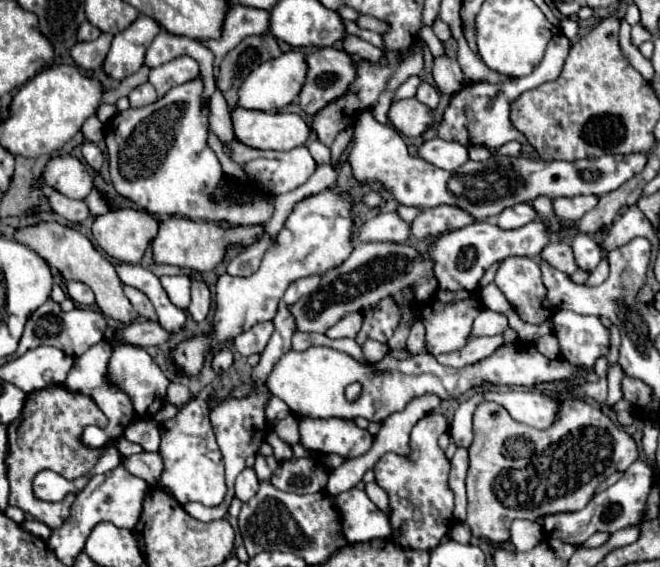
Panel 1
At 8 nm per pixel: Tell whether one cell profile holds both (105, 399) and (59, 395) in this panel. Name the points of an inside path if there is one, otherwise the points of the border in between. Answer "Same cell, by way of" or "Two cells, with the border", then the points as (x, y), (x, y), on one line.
Two cells, with the border (64, 384), (64, 387), (71, 392), (83, 393), (96, 402), (96, 405), (108, 418), (109, 423), (106, 427)

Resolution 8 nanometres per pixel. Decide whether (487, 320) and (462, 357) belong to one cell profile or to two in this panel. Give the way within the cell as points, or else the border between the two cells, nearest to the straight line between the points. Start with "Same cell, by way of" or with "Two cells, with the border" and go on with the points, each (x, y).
Two cells, with the border (471, 338), (502, 334)

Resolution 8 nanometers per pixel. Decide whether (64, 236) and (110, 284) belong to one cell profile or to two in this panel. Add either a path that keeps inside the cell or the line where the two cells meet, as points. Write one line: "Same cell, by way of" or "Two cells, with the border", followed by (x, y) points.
Same cell, by way of (86, 258)

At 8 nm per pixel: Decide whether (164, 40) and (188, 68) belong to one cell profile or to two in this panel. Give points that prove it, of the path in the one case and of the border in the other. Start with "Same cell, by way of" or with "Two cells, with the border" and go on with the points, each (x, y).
Two cells, with the border (150, 68), (160, 67), (160, 65), (176, 59), (176, 57), (187, 55), (199, 63), (200, 76)

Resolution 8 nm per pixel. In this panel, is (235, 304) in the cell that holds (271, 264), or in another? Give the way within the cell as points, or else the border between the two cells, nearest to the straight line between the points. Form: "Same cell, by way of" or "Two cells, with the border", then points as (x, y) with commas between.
Same cell, by way of (258, 287)

